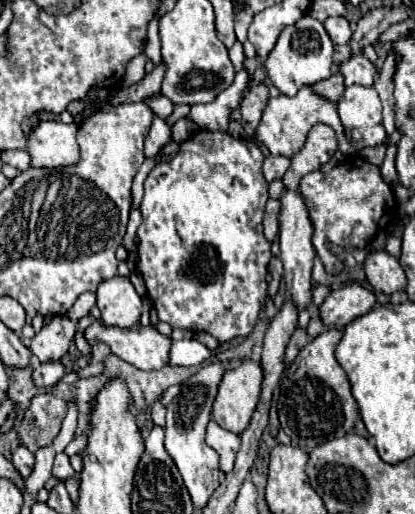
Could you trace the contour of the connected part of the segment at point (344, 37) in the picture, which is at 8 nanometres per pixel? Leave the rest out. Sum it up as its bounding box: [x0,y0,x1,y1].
[324,16,352,44]

